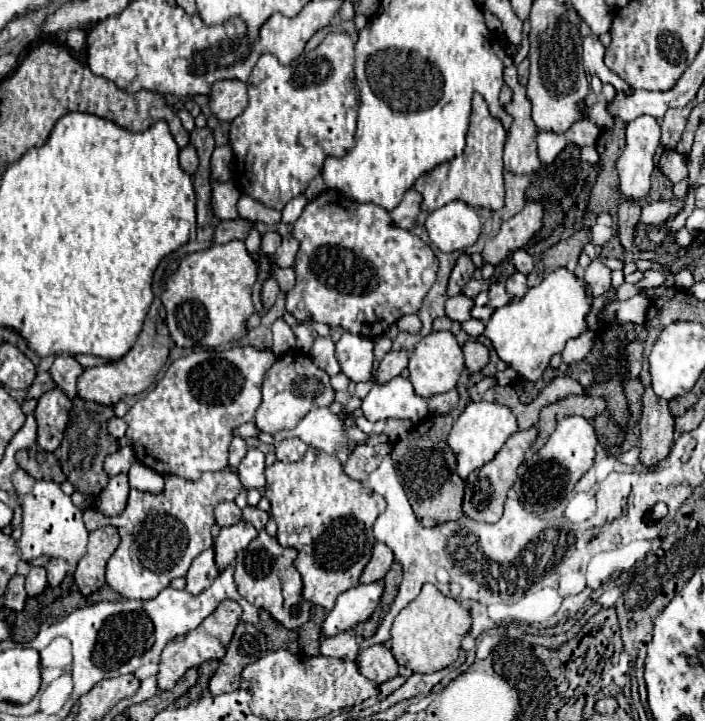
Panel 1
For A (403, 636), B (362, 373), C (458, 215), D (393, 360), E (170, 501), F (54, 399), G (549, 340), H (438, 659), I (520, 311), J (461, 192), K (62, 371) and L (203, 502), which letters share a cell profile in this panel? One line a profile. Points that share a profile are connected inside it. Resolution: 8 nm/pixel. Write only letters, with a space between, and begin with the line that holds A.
A H
B
C
D
E L
F
G I
J
K

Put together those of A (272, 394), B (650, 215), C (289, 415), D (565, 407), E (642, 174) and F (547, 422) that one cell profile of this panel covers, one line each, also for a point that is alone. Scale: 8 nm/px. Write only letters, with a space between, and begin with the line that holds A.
A C
B
D F
E

